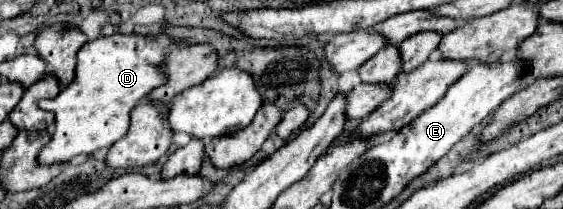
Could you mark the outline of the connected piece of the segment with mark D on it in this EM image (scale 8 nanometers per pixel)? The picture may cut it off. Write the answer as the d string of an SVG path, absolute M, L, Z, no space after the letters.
M114 33L88 41L78 51L78 65L74 81L64 87L58 97L44 99L42 109L54 111L56 123L50 143L40 151L38 161L44 165L68 163L76 155L94 153L96 149L110 147L128 133L130 111L140 99L148 97L152 89L164 85L164 57L174 49L174 39L166 33L154 37L138 33Z

